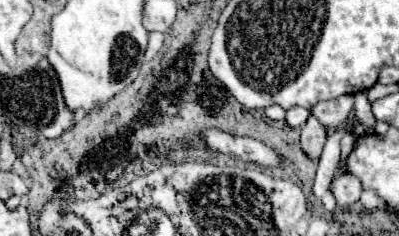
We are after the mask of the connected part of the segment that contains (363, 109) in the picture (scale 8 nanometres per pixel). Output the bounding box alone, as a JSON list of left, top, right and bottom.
[354,90,377,127]

